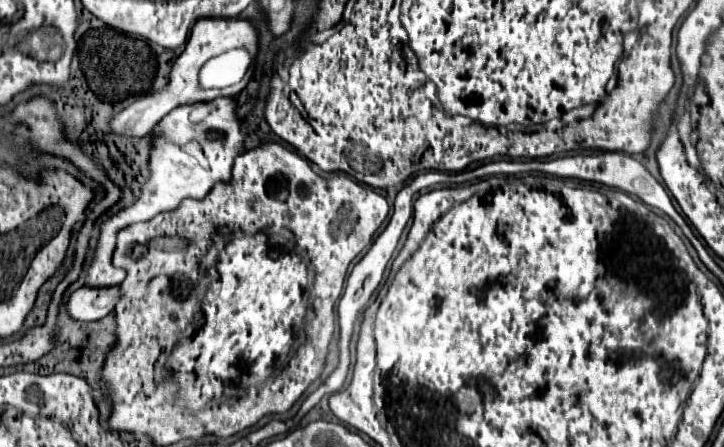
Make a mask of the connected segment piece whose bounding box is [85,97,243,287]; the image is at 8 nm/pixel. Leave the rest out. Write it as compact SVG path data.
M229 97L213 99L209 103L193 103L173 109L151 131L151 157L147 163L147 181L141 187L141 195L125 209L107 217L101 225L101 233L95 245L95 255L89 267L85 287L115 287L125 279L125 271L111 265L115 249L115 233L131 223L149 221L157 213L173 211L177 205L191 197L203 199L217 181L231 179L231 167L235 155L243 151L243 135L235 117L235 103Z

